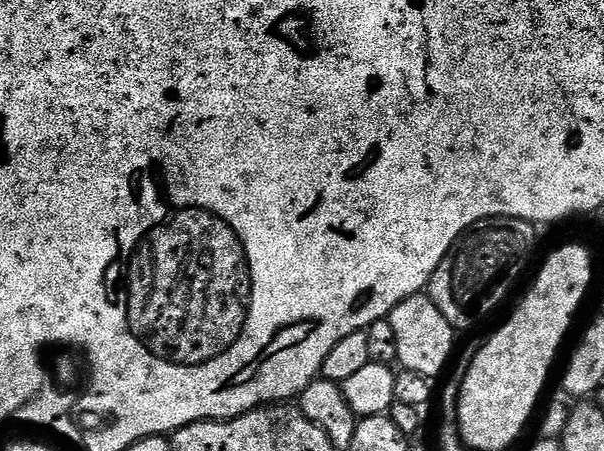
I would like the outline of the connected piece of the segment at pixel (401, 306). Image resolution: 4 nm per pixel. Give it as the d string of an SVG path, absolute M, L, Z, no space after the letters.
M429 295L409 296L390 311L388 318L392 322L392 331L396 334L397 363L402 368L427 378L441 377L456 351L456 330L448 322L448 318L440 314L437 306L430 301Z

